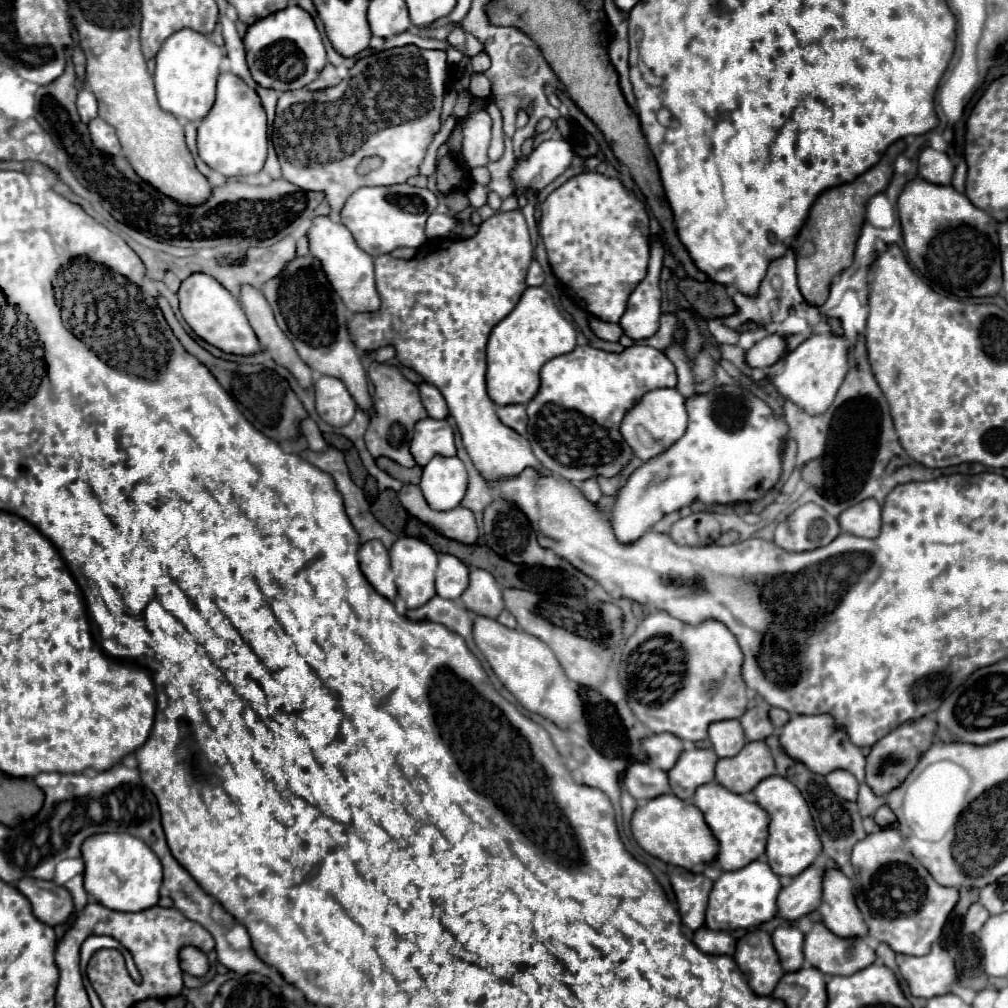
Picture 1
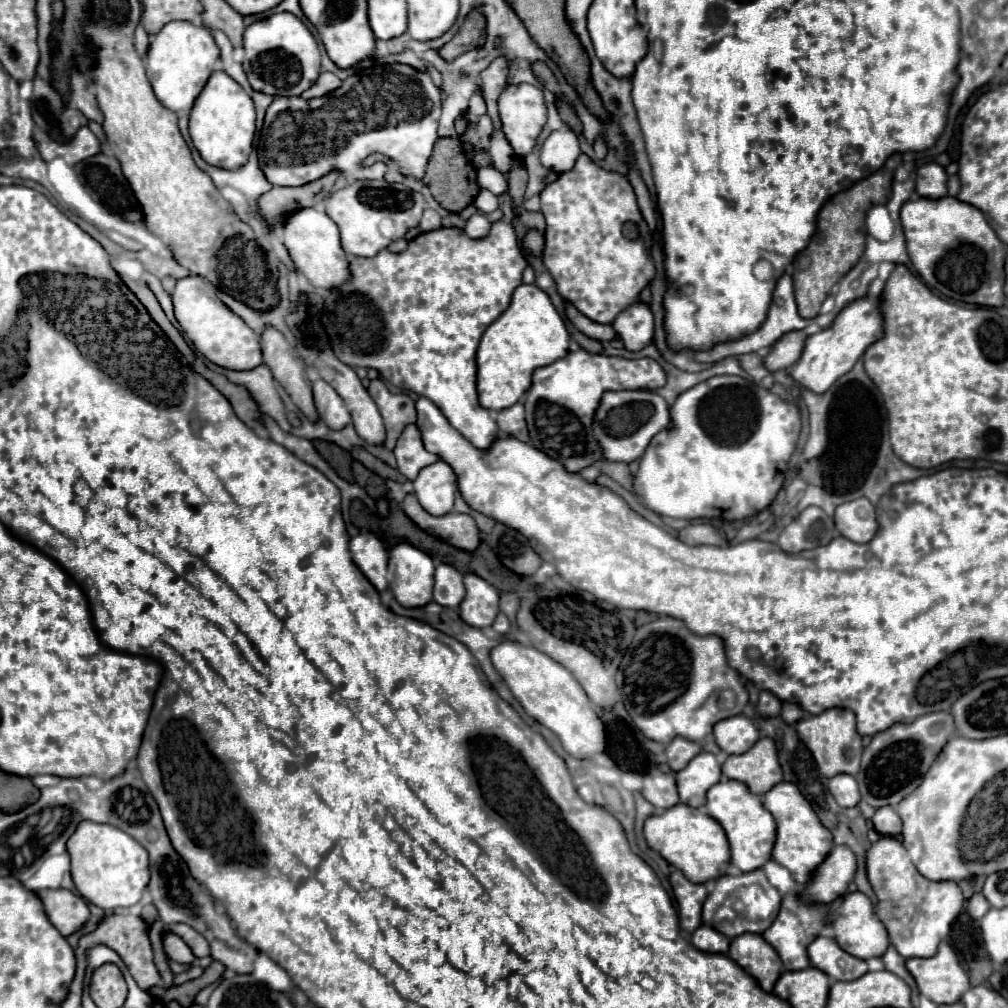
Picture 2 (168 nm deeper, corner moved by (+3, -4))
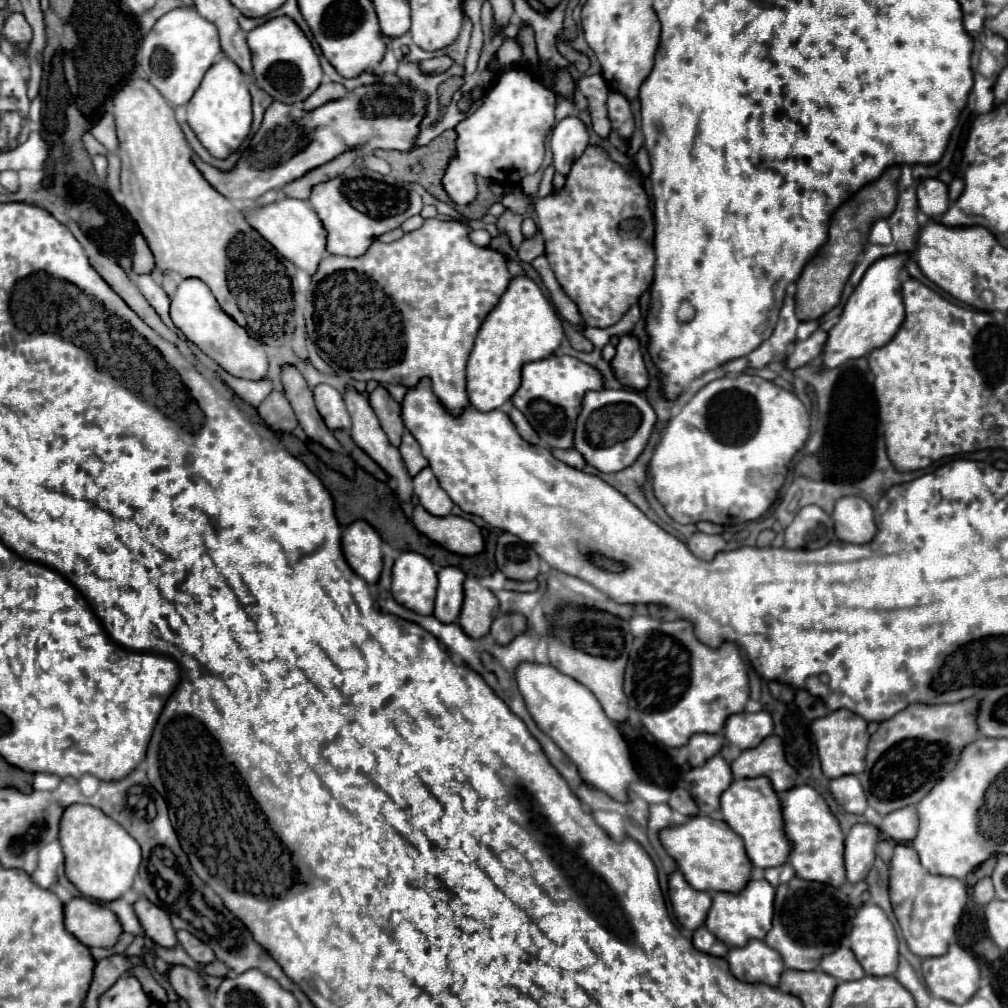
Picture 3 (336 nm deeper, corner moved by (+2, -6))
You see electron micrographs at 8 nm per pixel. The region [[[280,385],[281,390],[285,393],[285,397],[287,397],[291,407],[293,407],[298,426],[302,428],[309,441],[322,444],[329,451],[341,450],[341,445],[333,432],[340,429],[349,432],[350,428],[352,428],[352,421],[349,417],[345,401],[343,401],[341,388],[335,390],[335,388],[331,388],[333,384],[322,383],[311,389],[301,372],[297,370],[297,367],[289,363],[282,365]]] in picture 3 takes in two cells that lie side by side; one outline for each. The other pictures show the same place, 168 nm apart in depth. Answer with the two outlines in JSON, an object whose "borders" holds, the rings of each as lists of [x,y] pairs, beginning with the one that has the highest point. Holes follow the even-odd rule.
{"borders":[[[[292,364],[282,365],[280,372],[281,390],[291,403],[297,417],[298,426],[302,428],[309,441],[322,444],[329,451],[341,450],[341,445],[333,431],[327,428],[314,402],[314,394],[305,378]]],[[[322,383],[312,388],[314,402],[329,430],[334,432],[343,429],[349,432],[352,421],[343,401],[342,390],[335,390],[332,386],[331,383]]]]}

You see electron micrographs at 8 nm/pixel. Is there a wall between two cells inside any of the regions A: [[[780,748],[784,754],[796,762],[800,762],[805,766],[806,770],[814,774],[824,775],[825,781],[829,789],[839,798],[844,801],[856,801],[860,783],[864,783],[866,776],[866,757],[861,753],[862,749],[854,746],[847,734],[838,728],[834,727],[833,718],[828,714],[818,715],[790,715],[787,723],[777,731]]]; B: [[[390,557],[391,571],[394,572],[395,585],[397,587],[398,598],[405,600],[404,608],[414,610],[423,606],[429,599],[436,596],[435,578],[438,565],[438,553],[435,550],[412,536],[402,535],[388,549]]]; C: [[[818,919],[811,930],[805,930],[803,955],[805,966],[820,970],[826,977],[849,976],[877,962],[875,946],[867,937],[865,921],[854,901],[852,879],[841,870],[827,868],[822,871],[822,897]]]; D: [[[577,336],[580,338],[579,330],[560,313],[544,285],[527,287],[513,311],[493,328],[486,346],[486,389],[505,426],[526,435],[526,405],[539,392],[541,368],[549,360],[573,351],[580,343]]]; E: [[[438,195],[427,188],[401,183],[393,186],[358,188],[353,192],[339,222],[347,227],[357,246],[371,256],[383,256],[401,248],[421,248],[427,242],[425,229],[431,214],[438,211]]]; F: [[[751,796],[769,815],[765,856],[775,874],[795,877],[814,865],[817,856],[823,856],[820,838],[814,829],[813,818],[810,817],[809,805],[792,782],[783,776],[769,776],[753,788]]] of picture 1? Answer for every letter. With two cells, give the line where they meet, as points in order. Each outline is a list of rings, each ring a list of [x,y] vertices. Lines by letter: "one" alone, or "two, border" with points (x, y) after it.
A: two, border (824, 775), (833, 768), (846, 769), (860, 782)
B: one
C: two, border (818, 919), (834, 933), (842, 937), (850, 937), (854, 934), (864, 934), (866, 936)
D: two, border (496, 405), (508, 403), (523, 403), (525, 405)
E: one
F: one

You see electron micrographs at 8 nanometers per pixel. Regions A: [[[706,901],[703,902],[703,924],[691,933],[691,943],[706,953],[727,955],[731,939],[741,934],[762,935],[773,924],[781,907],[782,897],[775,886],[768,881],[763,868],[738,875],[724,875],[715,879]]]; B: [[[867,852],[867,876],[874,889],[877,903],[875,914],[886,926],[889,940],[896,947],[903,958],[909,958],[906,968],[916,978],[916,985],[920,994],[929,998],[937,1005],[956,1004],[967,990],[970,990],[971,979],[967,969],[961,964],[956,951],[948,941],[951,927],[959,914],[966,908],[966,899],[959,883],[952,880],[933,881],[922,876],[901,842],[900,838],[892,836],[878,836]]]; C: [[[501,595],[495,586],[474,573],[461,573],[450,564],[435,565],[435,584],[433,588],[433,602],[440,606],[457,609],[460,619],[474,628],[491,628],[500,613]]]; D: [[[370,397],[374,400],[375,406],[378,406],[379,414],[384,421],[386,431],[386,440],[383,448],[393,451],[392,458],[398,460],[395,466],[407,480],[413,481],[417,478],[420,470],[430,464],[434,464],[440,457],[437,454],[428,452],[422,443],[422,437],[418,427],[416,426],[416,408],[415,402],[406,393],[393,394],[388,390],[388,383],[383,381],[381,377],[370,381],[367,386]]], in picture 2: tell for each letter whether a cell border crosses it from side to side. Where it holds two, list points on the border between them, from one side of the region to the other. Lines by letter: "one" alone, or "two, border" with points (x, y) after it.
A: two, border (703, 923), (713, 927), (730, 939)
B: two, border (947, 940), (945, 939), (929, 957), (916, 956), (909, 958)
C: two, border (464, 574), (462, 582), (465, 594), (457, 608)
D: two, border (415, 423), (410, 423), (399, 434), (392, 448), (393, 450)

